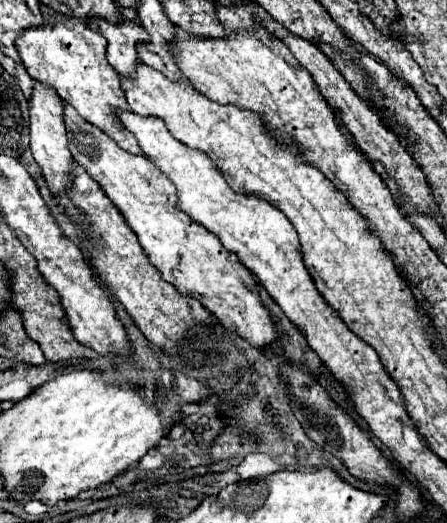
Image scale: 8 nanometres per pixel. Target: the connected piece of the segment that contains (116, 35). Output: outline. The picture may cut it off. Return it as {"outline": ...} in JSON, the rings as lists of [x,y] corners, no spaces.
{"outline":[[[101,16],[87,18],[87,26],[91,30],[97,30],[107,38],[107,60],[109,64],[125,76],[131,76],[135,72],[137,52],[135,44],[139,40],[147,40],[147,32],[131,20],[119,20],[119,22],[107,22]]]}

